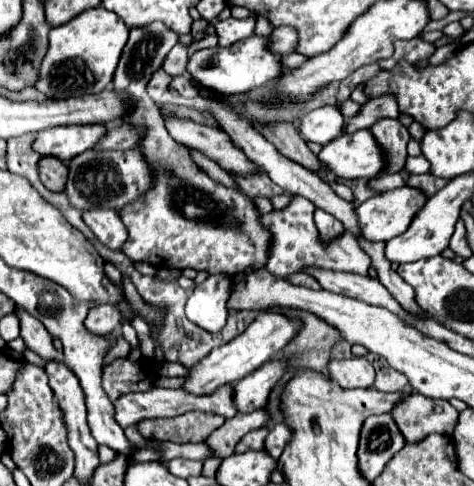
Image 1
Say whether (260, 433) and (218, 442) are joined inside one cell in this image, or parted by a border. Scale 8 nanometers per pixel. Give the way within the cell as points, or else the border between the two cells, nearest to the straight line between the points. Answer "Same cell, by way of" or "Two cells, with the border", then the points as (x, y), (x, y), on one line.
Two cells, with the border (235, 453), (236, 445), (241, 441), (241, 438), (243, 438), (245, 434), (248, 434), (249, 432), (251, 432), (251, 430), (266, 427)

